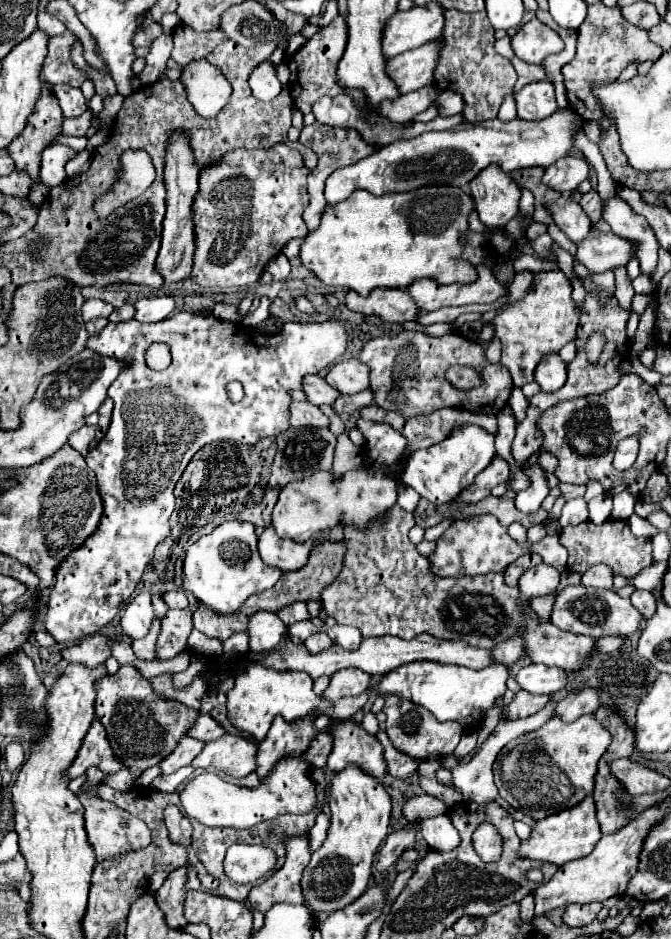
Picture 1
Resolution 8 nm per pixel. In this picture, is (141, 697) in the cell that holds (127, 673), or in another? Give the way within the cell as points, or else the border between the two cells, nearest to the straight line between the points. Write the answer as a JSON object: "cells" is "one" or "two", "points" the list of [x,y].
{"cells":"one","points":[[133,693]]}

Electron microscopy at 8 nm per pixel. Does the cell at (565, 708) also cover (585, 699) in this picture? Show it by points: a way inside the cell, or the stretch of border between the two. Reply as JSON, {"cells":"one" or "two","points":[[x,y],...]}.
{"cells":"one","points":[[575,703]]}

